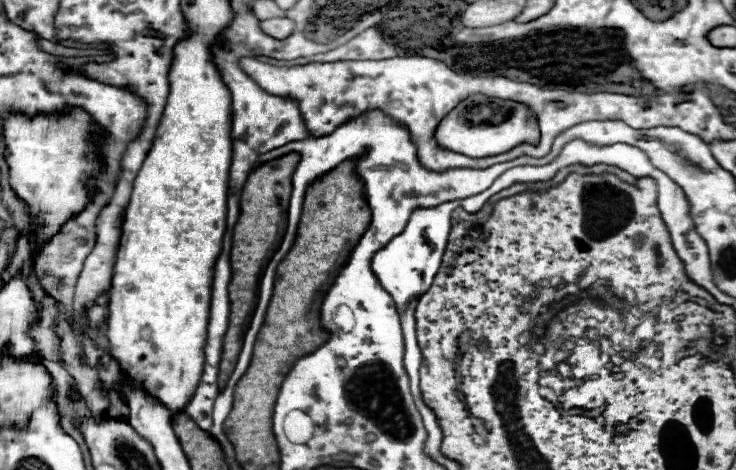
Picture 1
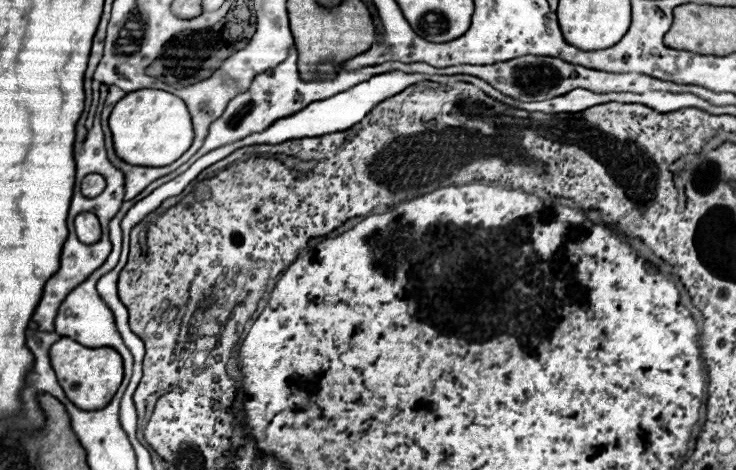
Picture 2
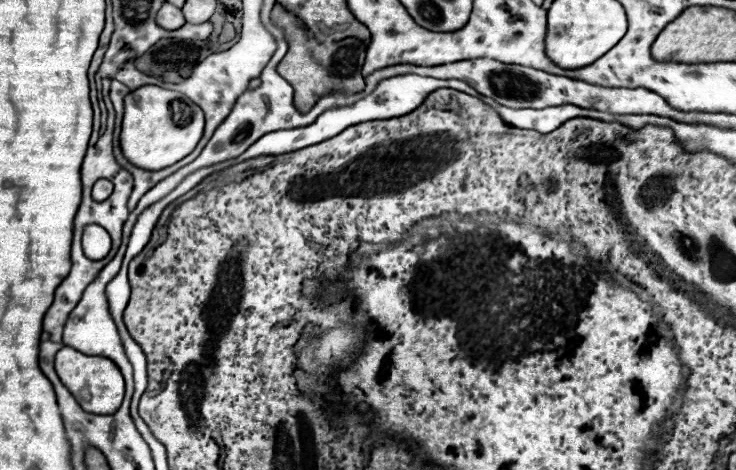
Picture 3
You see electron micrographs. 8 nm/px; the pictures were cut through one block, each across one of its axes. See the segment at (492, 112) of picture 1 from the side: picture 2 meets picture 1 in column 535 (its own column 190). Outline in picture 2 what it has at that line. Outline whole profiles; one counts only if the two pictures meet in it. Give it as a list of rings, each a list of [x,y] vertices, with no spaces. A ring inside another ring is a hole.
[[[144,88],[126,94],[110,114],[110,130],[116,154],[124,162],[140,166],[168,166],[178,160],[192,144],[194,130],[188,106],[174,94]]]

